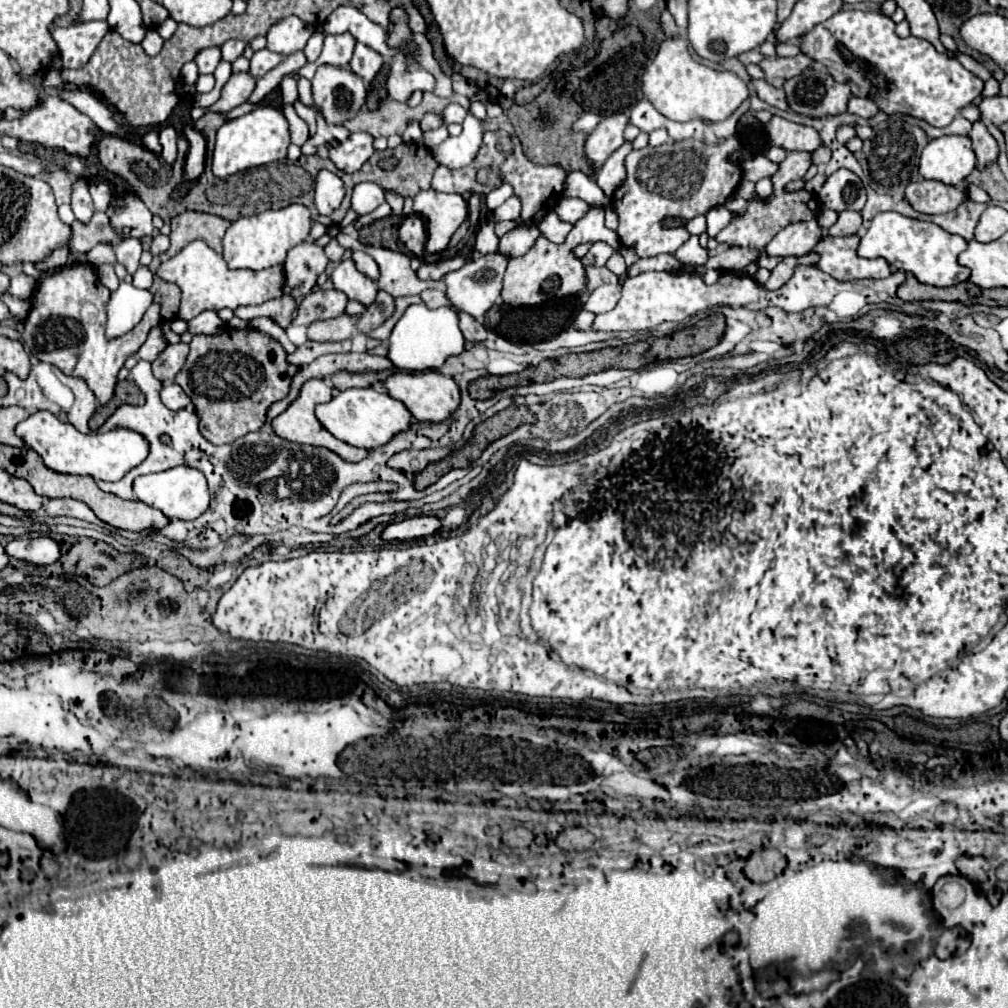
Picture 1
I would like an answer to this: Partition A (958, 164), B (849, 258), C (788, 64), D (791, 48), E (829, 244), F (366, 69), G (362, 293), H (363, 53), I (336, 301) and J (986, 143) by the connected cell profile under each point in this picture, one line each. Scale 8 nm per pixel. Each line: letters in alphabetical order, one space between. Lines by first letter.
A
B E
C
D
F H
G
I
J

